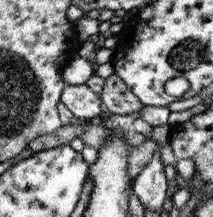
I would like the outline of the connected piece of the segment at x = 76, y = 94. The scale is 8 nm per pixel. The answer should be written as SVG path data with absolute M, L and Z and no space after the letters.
M87 84L66 85L62 93L63 103L71 110L74 120L86 122L93 117L101 117L102 101L100 95L91 90Z

